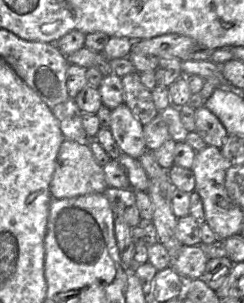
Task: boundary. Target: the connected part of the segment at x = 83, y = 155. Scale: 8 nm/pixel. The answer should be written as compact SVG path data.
M65 139L58 151L56 168L50 182L54 199L104 193L108 185L88 143Z

